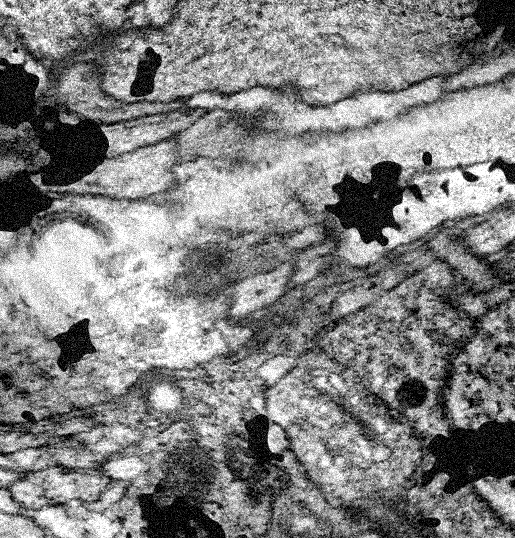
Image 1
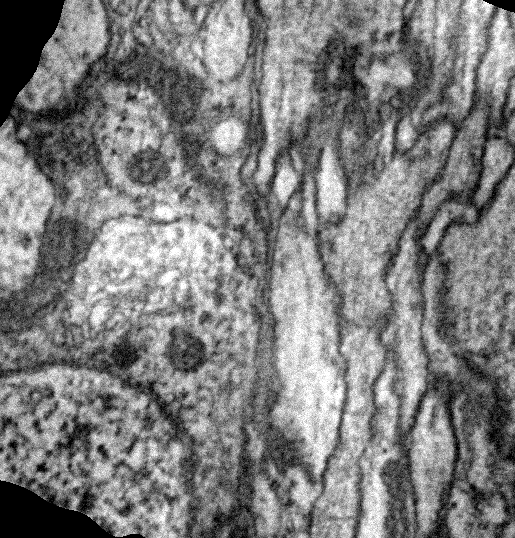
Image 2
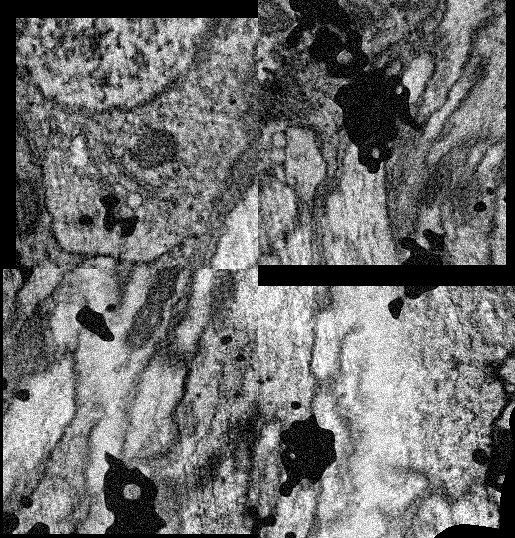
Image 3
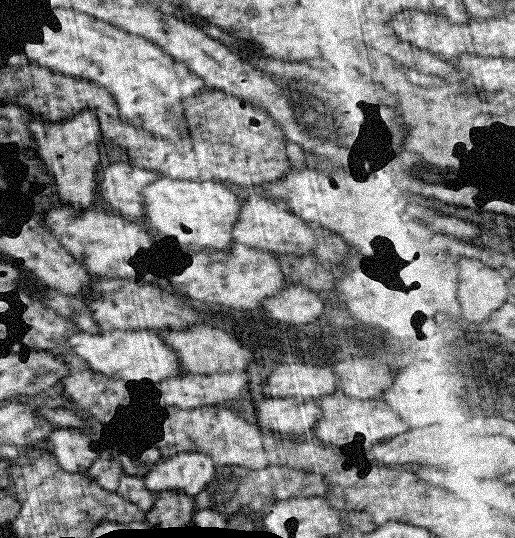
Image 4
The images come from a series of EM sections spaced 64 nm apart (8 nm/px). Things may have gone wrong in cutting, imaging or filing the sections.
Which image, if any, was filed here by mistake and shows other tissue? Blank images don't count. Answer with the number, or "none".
4

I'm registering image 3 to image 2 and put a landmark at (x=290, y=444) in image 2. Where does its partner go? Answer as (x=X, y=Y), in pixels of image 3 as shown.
(x=37, y=354)

